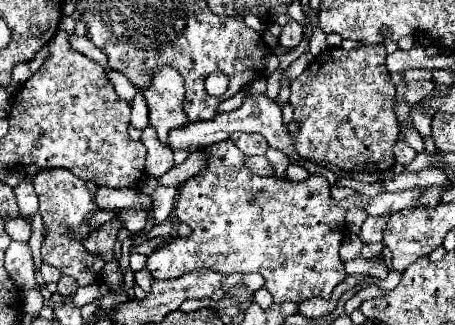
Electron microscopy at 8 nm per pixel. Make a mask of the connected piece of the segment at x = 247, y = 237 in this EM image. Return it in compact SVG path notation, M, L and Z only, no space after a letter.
M222 141L216 145L204 147L208 155L208 165L200 169L198 175L186 179L176 197L174 213L178 221L186 223L192 233L188 239L172 239L164 243L148 257L148 271L154 279L178 279L188 271L210 269L222 275L230 273L260 273L266 279L266 289L274 295L274 303L284 301L306 301L312 297L330 299L330 293L338 283L346 279L344 263L338 257L338 249L342 245L346 233L346 213L354 207L364 209L368 215L384 215L390 211L402 211L416 207L416 197L420 197L420 189L406 189L398 193L380 193L376 197L368 195L352 195L348 199L336 201L330 197L330 183L320 175L310 175L302 183L292 183L288 179L278 177L260 177L244 169L244 153L232 143Z

